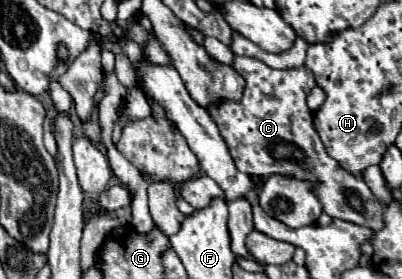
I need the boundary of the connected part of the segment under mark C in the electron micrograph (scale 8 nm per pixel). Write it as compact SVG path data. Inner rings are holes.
M234 57L232 67L246 79L244 97L240 101L226 99L226 101L218 101L218 103L210 103L208 113L214 119L214 123L218 125L220 135L226 141L228 151L236 163L236 169L246 175L258 175L262 179L266 179L274 173L298 175L298 179L314 179L314 181L322 183L322 187L318 187L318 197L322 199L324 213L328 213L332 219L342 219L342 221L350 221L350 223L356 223L362 227L370 227L372 231L380 231L384 227L384 209L386 207L374 197L370 187L360 177L354 177L354 175L342 171L338 167L338 163L334 163L334 159L330 159L326 155L326 149L324 149L318 133L312 127L314 113L306 107L306 95L316 85L314 73L308 67L284 69L284 71L272 69L266 63L262 63L258 59L250 59L250 57Z

